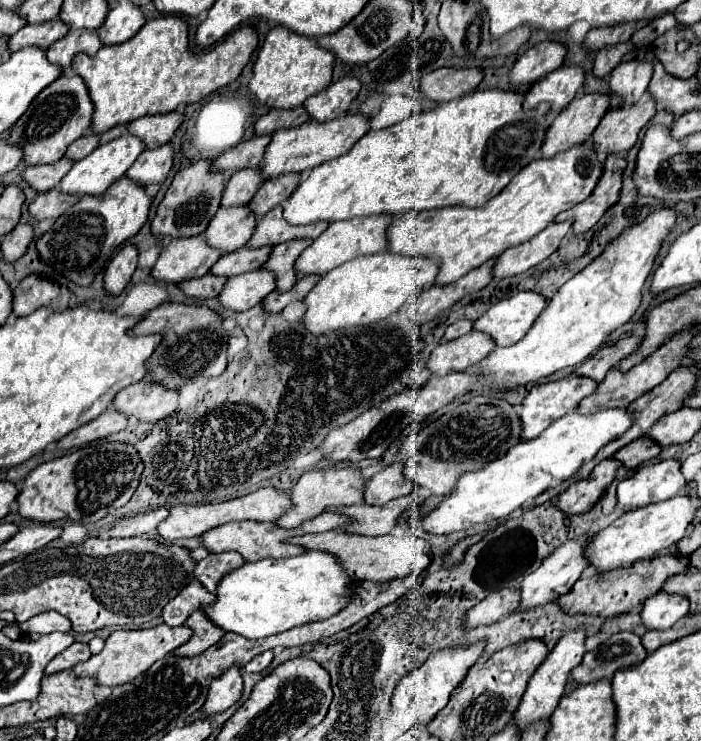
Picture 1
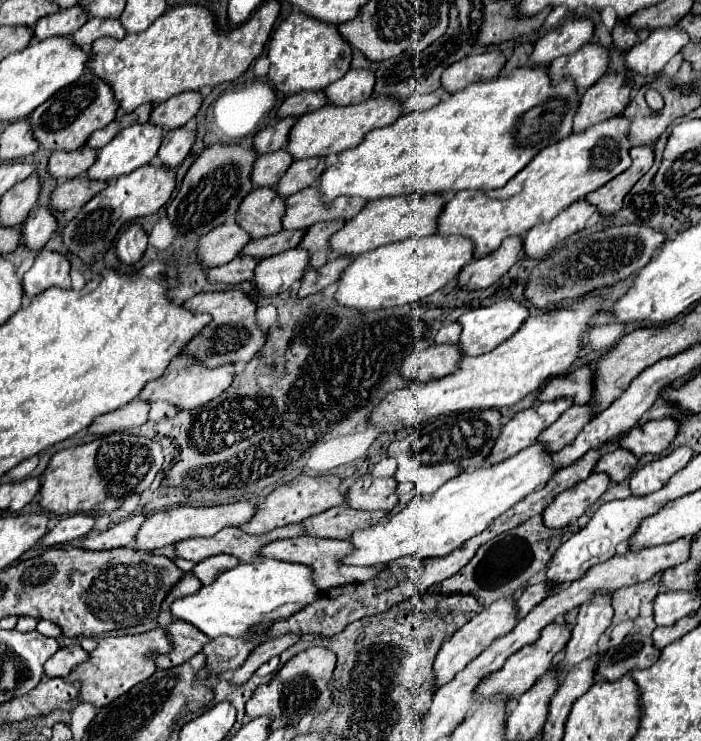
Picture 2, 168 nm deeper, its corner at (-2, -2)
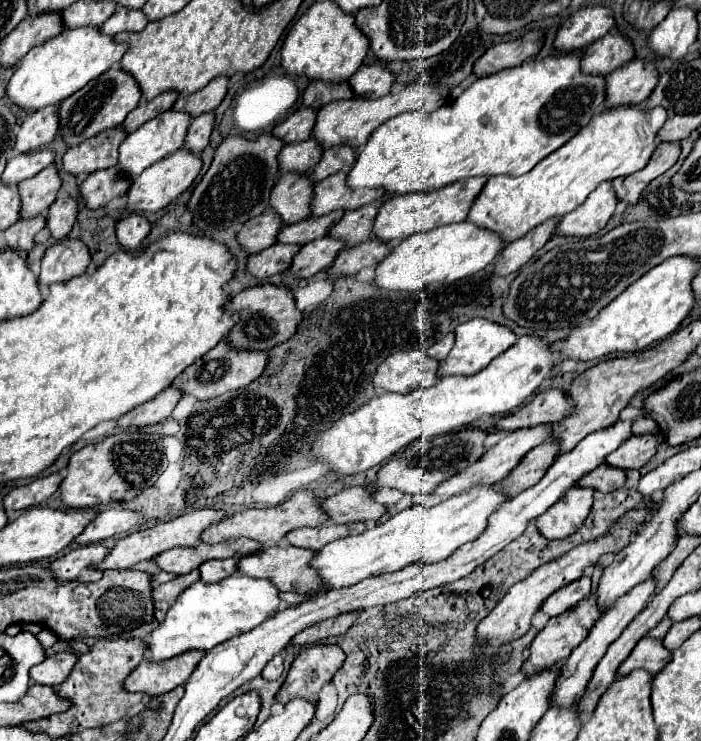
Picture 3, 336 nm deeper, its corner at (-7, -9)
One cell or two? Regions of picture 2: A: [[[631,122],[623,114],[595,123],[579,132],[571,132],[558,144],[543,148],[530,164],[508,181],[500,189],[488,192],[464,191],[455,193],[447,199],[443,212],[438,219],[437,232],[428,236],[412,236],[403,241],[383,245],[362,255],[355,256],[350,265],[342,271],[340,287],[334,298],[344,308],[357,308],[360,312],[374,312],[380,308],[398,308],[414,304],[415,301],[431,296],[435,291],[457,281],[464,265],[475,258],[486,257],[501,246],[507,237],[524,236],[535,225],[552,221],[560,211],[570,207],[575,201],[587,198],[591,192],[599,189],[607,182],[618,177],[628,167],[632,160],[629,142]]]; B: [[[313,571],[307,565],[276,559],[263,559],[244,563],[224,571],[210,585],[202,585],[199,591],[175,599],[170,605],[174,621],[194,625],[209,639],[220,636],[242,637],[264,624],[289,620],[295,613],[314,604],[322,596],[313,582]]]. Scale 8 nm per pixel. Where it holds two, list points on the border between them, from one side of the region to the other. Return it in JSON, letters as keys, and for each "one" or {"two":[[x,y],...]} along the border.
{"A":{"two":[[437,232],[441,232],[444,235],[458,233],[467,236],[474,245],[475,257]]},"B":"one"}

